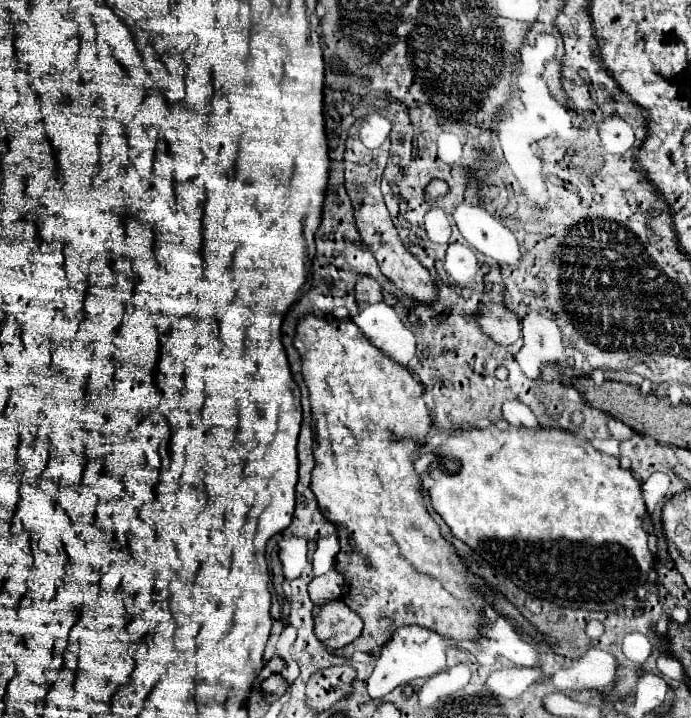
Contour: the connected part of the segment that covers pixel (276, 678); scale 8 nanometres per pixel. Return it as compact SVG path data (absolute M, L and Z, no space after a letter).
M272 674L270 678L266 678L266 680L262 682L262 686L264 686L264 690L266 690L266 694L268 694L270 698L278 698L278 696L282 696L282 692L286 690L286 682L282 680L280 674Z

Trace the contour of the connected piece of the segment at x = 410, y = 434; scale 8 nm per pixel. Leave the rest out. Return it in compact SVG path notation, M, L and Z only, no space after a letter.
M304 314L296 324L294 346L302 360L302 376L310 390L312 404L314 470L310 488L318 500L320 512L336 526L340 538L336 564L346 582L340 600L364 620L362 634L346 648L334 650L334 654L350 656L354 648L370 654L380 650L388 634L380 630L382 618L389 618L397 628L404 624L420 624L454 642L474 640L484 614L472 606L470 594L480 596L480 586L470 586L464 578L472 578L474 584L480 584L480 580L468 572L456 556L456 550L442 538L436 522L432 522L424 496L418 490L420 478L414 474L414 462L410 460L410 454L420 448L416 440L426 436L432 422L430 410L422 400L420 382L414 380L406 366L372 346L352 320Z

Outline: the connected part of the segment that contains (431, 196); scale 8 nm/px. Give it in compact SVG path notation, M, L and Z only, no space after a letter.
M434 180L426 188L426 196L428 196L428 200L436 200L438 196L444 196L446 190L448 190L448 184L444 184L442 180Z

